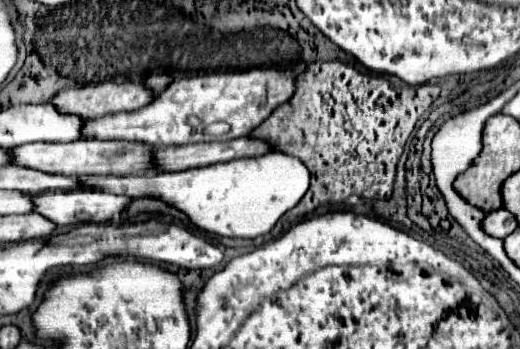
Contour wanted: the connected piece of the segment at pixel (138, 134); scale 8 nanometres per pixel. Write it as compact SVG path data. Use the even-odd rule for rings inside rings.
M249 70L249 72L219 72L209 76L195 76L195 78L183 78L177 82L171 82L149 106L137 110L137 112L119 112L119 114L107 114L103 118L87 120L83 126L85 138L99 138L99 140L139 140L147 142L151 146L181 146L181 144L193 144L193 142L205 142L205 140L233 140L241 138L253 132L255 126L259 126L281 102L287 102L293 96L295 90L295 76L291 72L281 70ZM189 116L195 116L201 120L197 128L193 128L187 120ZM225 120L229 122L231 130L223 136L207 136L205 128L213 122Z

